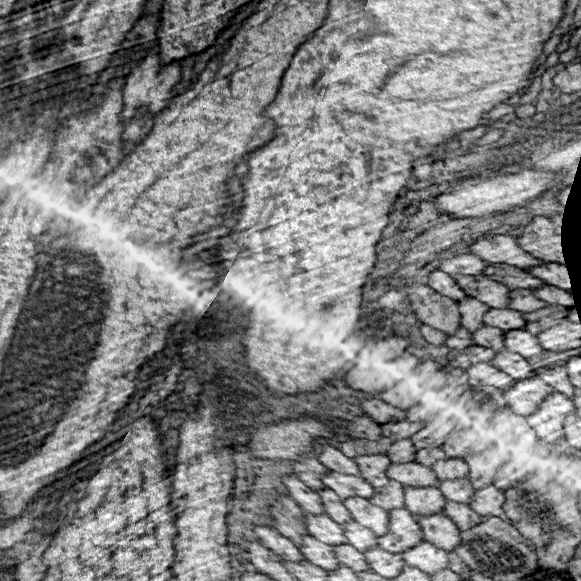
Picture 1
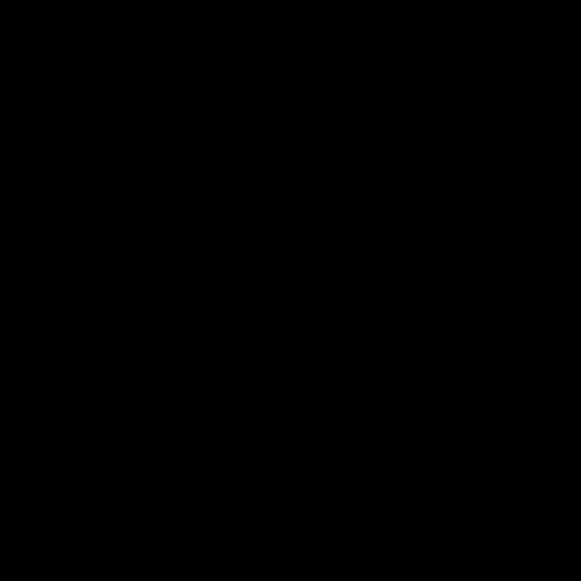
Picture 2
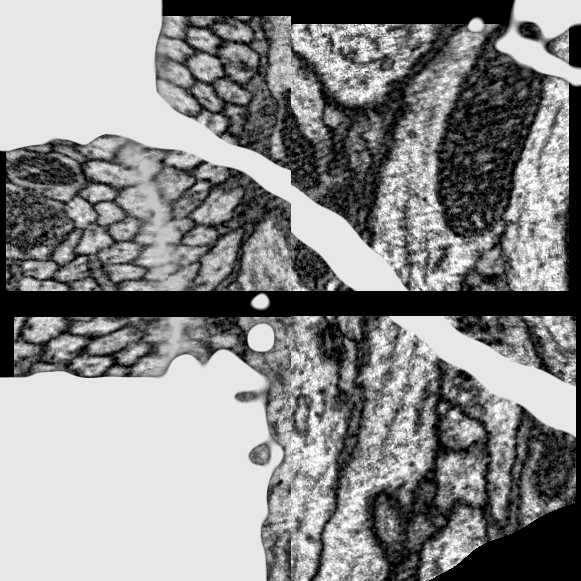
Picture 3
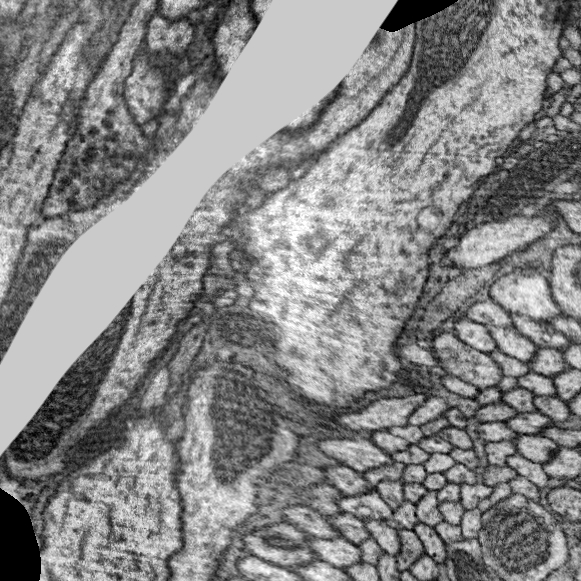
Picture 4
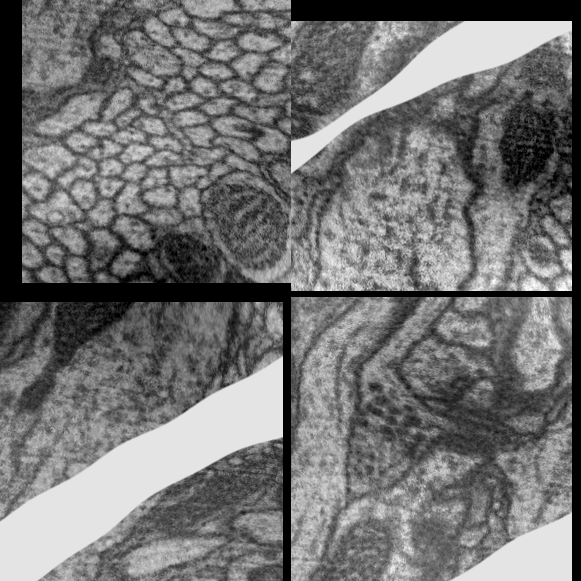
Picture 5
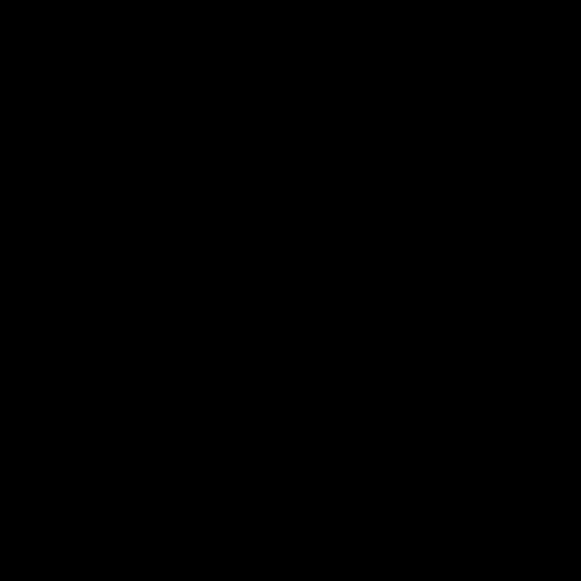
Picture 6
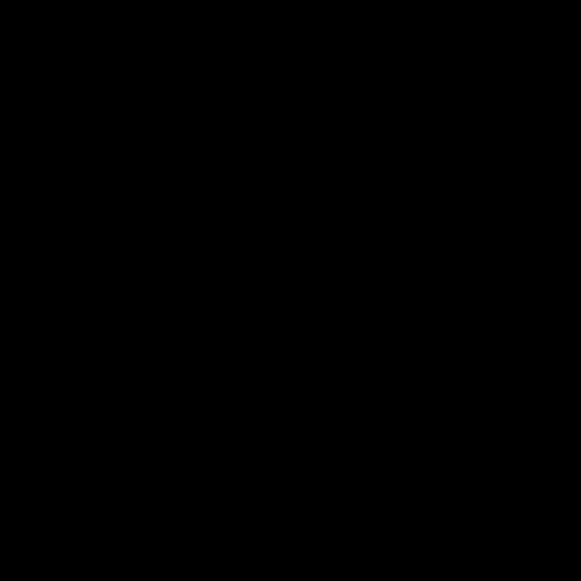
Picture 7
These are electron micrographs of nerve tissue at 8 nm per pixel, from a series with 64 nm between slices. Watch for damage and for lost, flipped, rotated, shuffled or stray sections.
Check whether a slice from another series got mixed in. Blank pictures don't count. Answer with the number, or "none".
none

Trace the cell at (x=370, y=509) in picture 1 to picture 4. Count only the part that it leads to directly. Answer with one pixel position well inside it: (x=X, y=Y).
(x=389, y=543)

